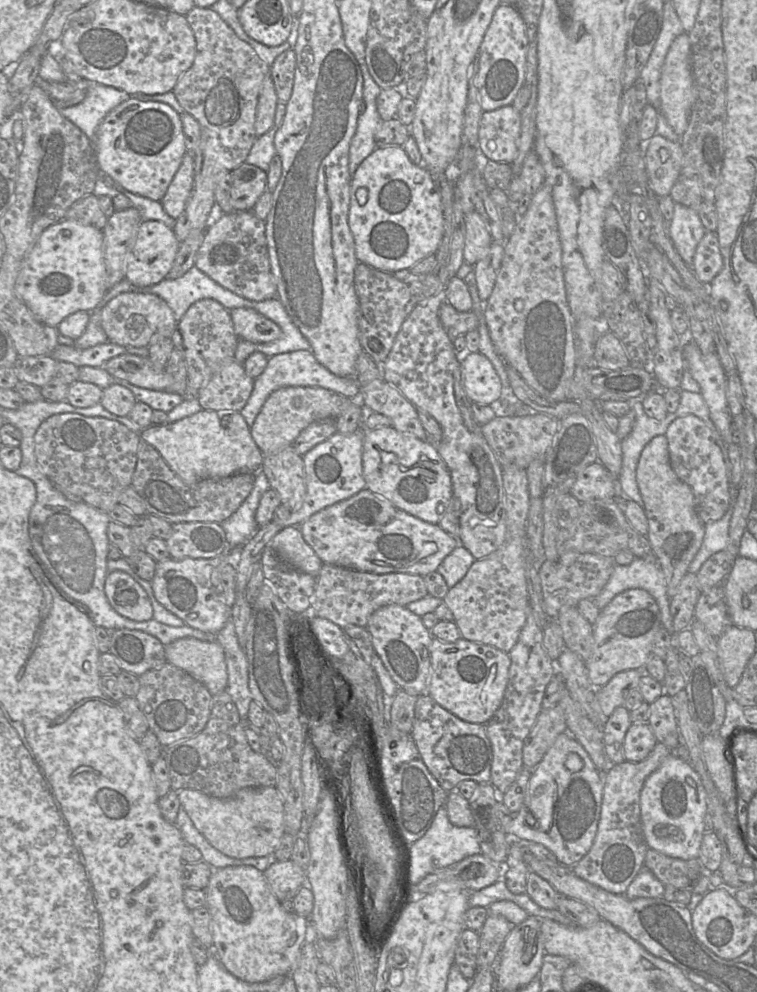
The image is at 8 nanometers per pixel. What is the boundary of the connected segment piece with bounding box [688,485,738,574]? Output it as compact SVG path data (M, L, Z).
M730 485L730 504L726 513L718 520L704 525L704 537L699 550L691 561L688 572L696 574L703 563L713 554L725 550L728 544L729 526L738 489Z

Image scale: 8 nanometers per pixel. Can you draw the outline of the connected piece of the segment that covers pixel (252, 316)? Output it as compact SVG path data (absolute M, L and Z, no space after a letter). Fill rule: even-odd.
M251 308L230 310L231 320L239 339L252 343L268 343L281 337L280 327Z

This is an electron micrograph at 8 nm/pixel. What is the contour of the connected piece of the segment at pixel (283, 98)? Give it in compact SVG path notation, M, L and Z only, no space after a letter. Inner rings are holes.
M288 49L278 55L270 66L270 74L274 83L278 103L287 104L290 99L294 73L296 67L296 54Z

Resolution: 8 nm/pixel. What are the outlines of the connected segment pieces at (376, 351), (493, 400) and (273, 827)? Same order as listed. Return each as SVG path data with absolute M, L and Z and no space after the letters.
M358 262L354 271L354 286L359 302L359 339L366 352L378 365L386 361L397 333L416 305L416 297L406 284L392 273L383 272Z
M479 352L457 354L461 379L473 403L497 405L505 396L499 376L489 359Z
M246 787L228 798L183 789L178 799L195 828L224 855L245 859L272 856L284 835L284 807L276 787Z

